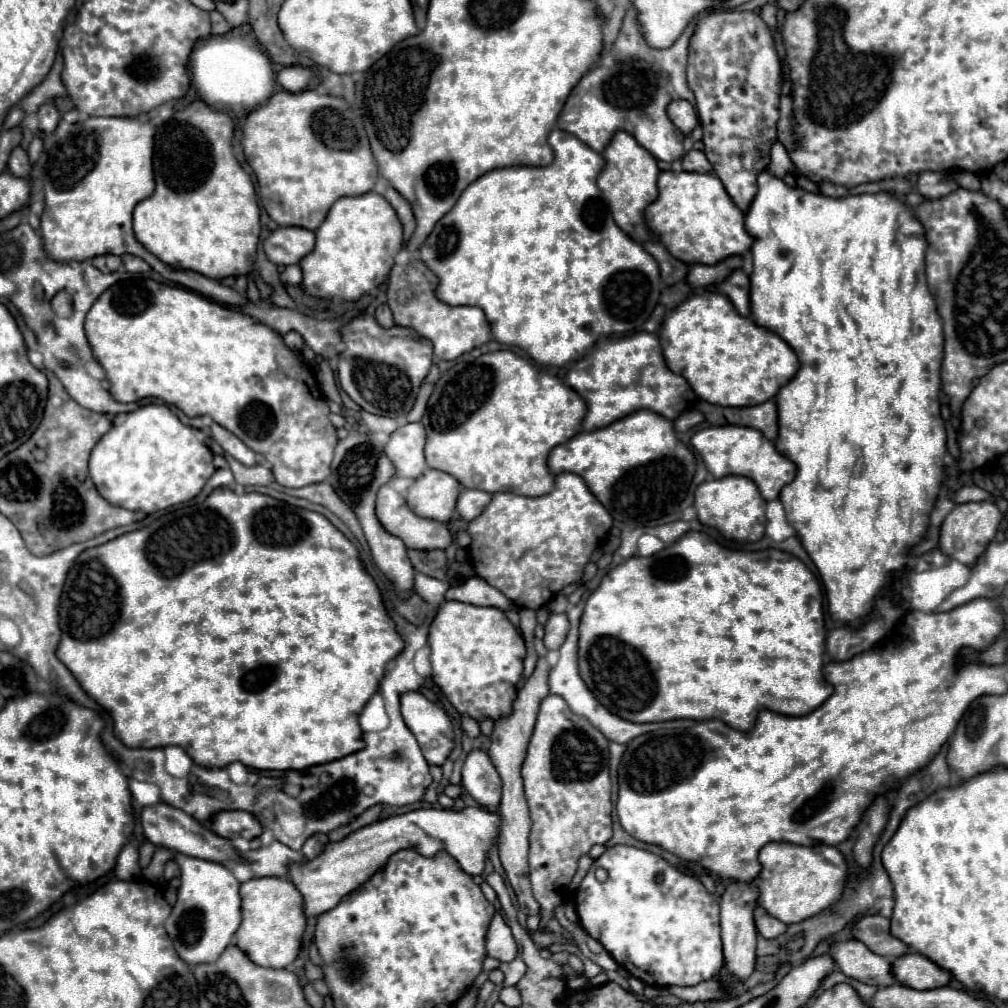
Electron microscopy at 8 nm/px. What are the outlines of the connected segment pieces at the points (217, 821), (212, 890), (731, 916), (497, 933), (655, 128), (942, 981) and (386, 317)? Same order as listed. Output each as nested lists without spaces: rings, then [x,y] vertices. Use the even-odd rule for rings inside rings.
[[[233,810],[233,812],[219,812],[213,818],[211,830],[227,840],[239,838],[239,836],[245,840],[253,840],[255,836],[261,836],[263,826],[251,812]]]
[[[175,854],[175,862],[181,868],[181,886],[171,916],[165,920],[165,932],[169,934],[179,958],[187,964],[197,966],[201,962],[215,962],[231,944],[233,934],[241,924],[239,882],[217,862],[185,854]]]
[[[731,882],[721,896],[721,940],[723,940],[723,958],[725,968],[735,974],[739,980],[747,980],[755,966],[755,940],[757,930],[753,922],[753,908],[757,902],[757,888],[745,882]]]
[[[495,912],[491,920],[491,926],[487,932],[487,954],[501,962],[509,962],[517,956],[517,942],[501,912]]]
[[[641,60],[615,62],[611,66],[599,64],[593,70],[589,70],[571,90],[571,96],[567,98],[559,114],[557,128],[577,136],[581,142],[585,142],[589,148],[597,152],[601,152],[607,146],[607,142],[617,130],[625,130],[657,160],[675,162],[685,154],[685,136],[667,118],[665,110],[671,102],[671,96],[665,84],[667,74],[657,70],[655,66],[647,68],[647,62]]]
[[[909,952],[893,960],[893,972],[901,984],[911,986],[915,990],[941,988],[941,986],[947,986],[951,980],[951,974],[947,970],[943,970],[941,966],[937,966],[935,962],[931,962],[929,958],[917,952],[913,954]]]
[[[381,304],[381,306],[377,308],[377,312],[375,312],[375,320],[377,320],[383,328],[391,328],[391,326],[395,326],[393,316],[391,316],[391,310],[389,310],[387,304]]]

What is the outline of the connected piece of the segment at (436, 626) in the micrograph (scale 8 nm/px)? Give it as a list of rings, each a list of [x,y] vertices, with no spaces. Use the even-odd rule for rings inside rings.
[[[443,602],[429,626],[427,642],[431,648],[433,682],[439,686],[443,696],[455,706],[459,714],[471,716],[477,722],[483,722],[487,718],[497,722],[501,714],[509,714],[509,710],[513,710],[513,702],[517,698],[517,684],[523,676],[525,642],[501,610],[481,608],[465,602]]]

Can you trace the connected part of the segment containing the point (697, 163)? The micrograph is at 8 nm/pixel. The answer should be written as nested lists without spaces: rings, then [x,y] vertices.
[[[689,150],[685,154],[685,158],[681,160],[681,166],[687,172],[705,172],[705,174],[713,172],[711,162],[705,158],[705,154],[701,150]]]

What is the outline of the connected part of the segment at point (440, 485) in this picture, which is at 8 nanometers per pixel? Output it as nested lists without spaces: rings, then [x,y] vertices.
[[[429,468],[409,488],[407,506],[421,518],[447,524],[455,510],[459,492],[461,492],[461,484],[453,476]]]

